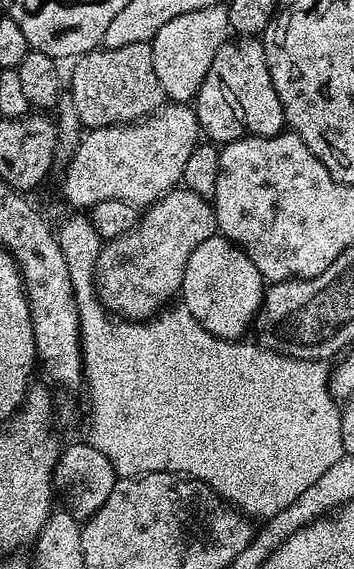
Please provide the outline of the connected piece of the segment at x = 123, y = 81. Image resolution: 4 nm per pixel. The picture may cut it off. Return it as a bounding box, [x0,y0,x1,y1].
[70,43,165,129]

